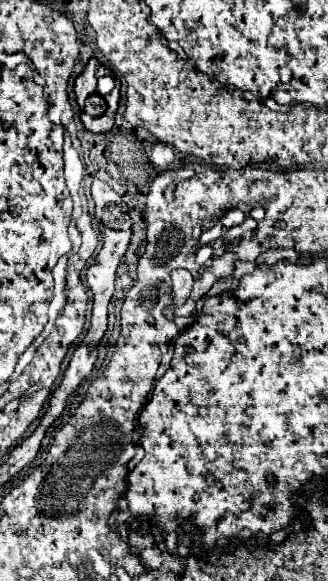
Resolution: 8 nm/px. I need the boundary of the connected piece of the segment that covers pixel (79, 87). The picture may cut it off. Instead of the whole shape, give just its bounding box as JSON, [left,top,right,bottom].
[75,59,111,107]

